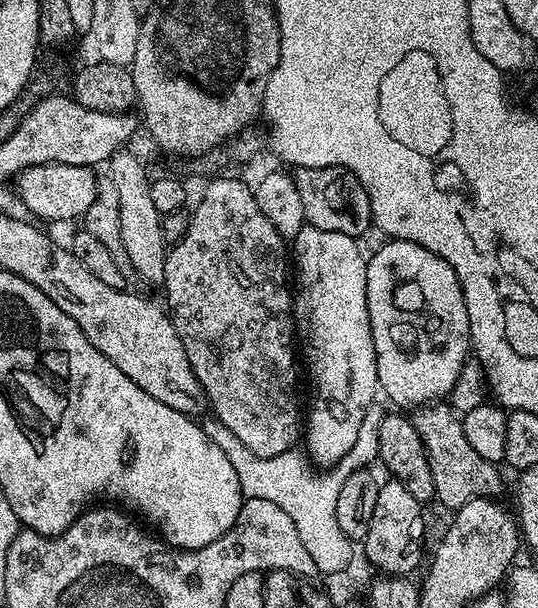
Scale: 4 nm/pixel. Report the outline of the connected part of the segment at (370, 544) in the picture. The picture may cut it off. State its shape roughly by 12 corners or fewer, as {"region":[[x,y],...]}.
{"region":[[393,478],[378,489],[364,547],[379,573],[422,560],[423,505]]}

